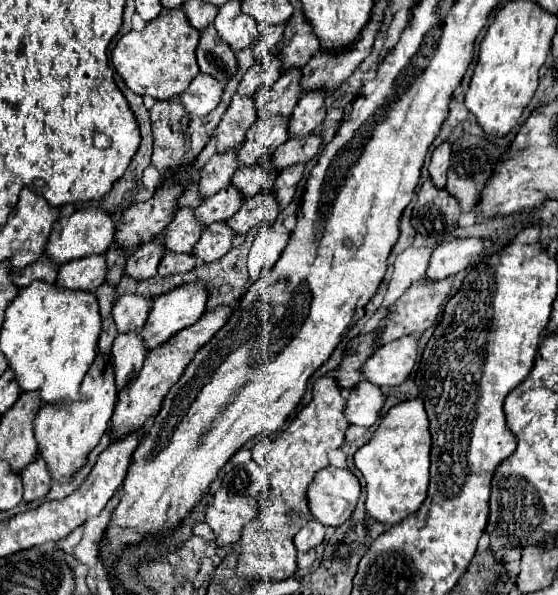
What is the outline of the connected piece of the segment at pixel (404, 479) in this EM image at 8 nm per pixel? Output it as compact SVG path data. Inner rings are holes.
M420 398L400 402L380 420L372 440L354 454L354 464L366 480L366 514L386 528L414 514L426 498L430 468L428 416Z

